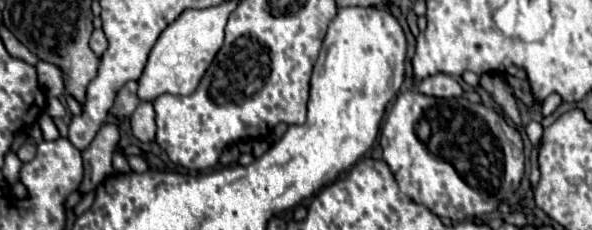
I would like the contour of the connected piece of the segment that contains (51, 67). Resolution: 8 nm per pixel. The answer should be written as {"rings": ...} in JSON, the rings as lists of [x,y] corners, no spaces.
{"rings":[[[39,60],[37,72],[39,72],[39,82],[43,84],[47,94],[57,96],[57,90],[65,90],[65,76],[63,76],[63,70],[59,66]]]}

